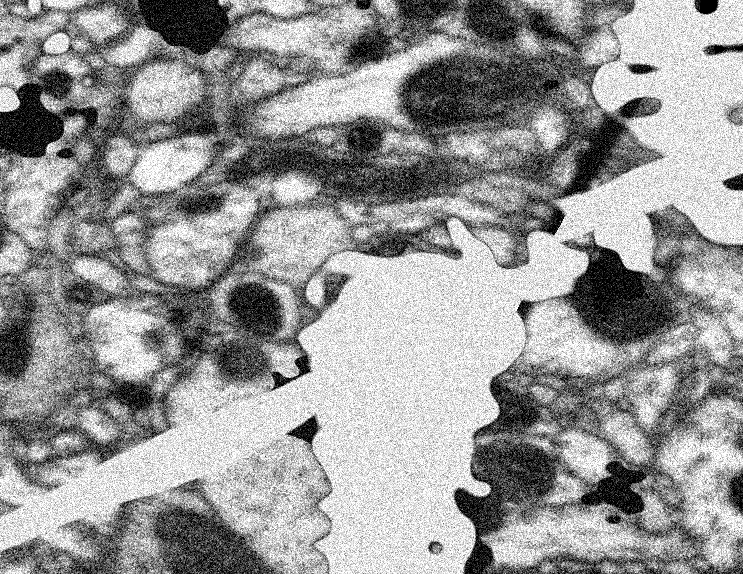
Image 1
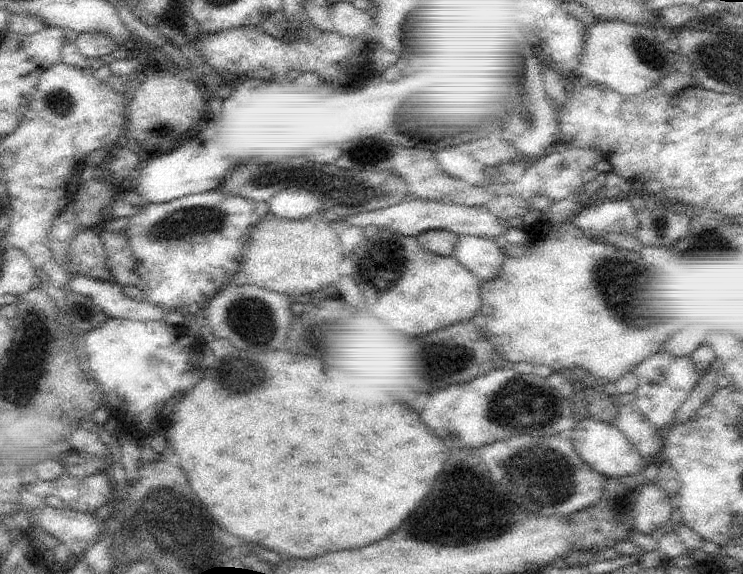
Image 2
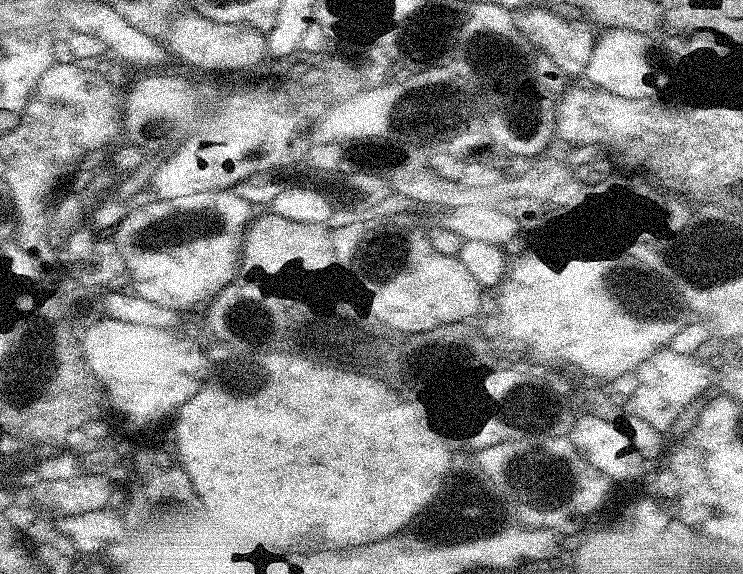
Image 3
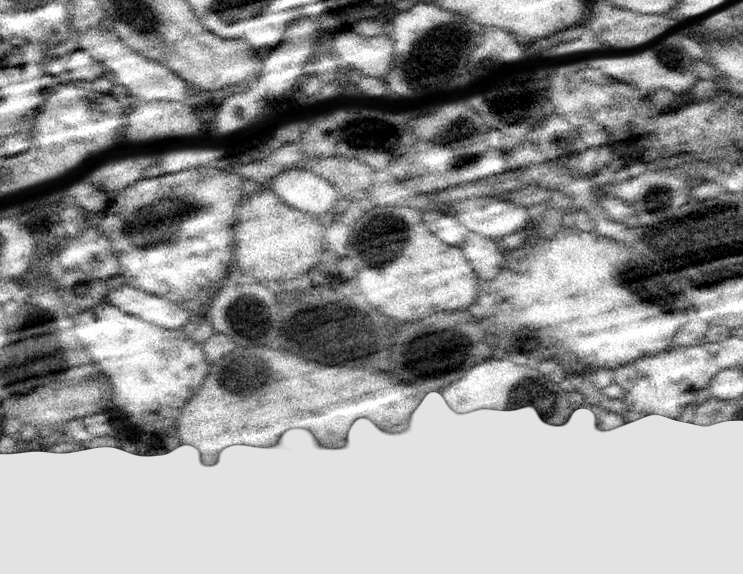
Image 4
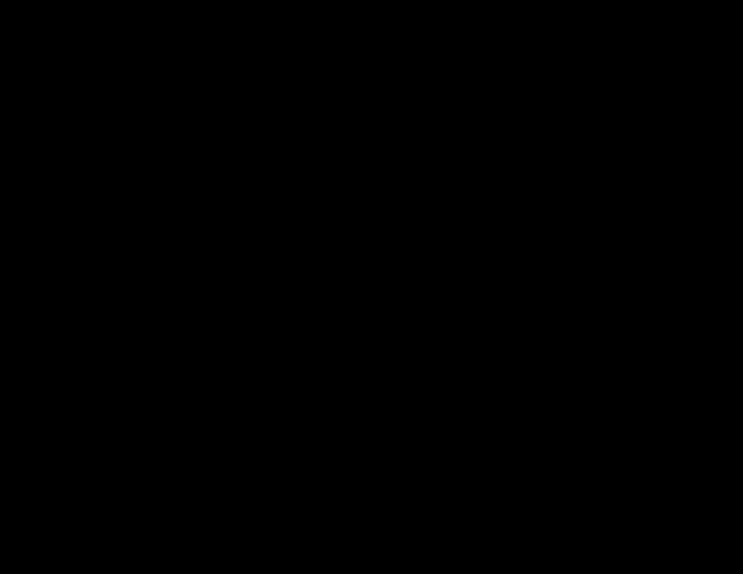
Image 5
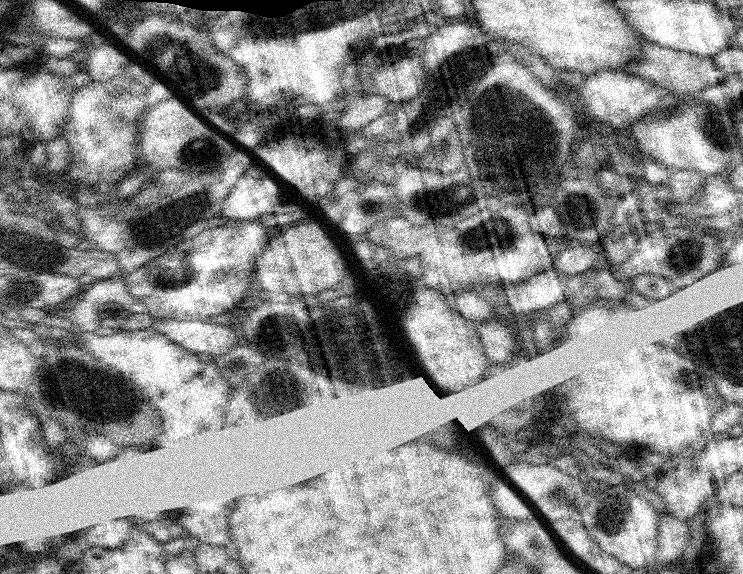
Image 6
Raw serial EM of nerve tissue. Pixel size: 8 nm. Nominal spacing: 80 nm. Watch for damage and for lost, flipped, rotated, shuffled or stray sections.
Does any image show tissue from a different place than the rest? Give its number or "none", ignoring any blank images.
none

